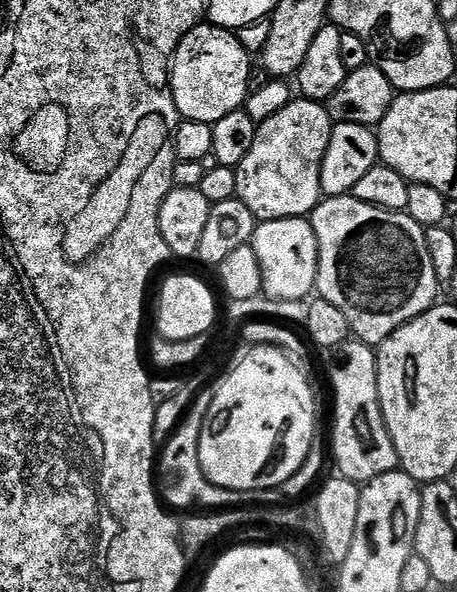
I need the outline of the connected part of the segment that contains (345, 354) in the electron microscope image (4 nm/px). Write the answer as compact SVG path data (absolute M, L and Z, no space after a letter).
M353 337L328 348L326 355L329 356L325 359L325 375L333 390L333 432L329 443L333 446L335 471L338 476L364 485L398 466L397 454L377 403L377 353L370 344Z

